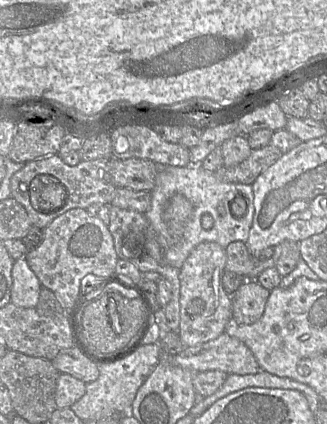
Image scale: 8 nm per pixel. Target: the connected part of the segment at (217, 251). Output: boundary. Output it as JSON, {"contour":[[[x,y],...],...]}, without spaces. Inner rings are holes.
{"contour":[[[203,242],[189,254],[179,273],[180,323],[179,336],[184,348],[216,339],[225,332],[232,320],[230,295],[222,286],[222,275],[226,265],[225,248],[216,242]]]}

